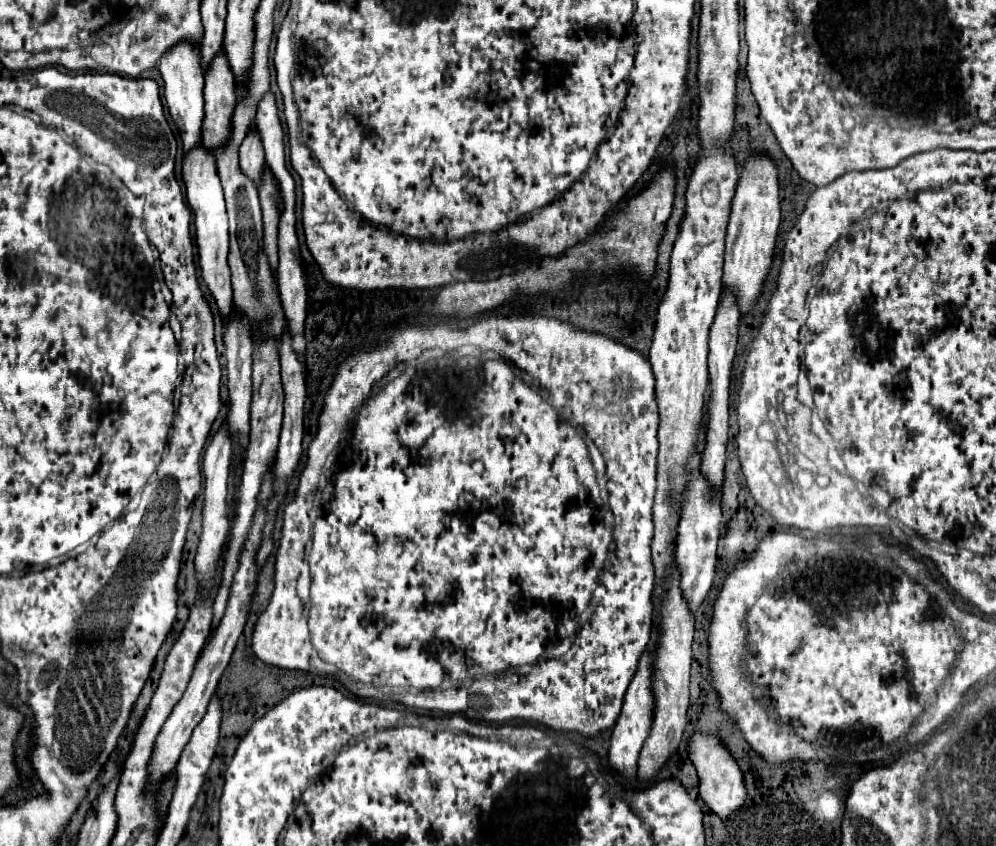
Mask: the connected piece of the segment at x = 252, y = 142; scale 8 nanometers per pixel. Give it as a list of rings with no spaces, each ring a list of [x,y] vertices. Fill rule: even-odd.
[[[250,132],[240,144],[240,172],[260,188],[260,170],[264,170],[264,148],[256,132]]]

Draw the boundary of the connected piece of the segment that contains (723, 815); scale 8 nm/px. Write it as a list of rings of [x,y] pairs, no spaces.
[[[694,732],[690,736],[688,756],[696,766],[700,778],[698,786],[700,798],[716,816],[720,816],[720,820],[728,820],[740,808],[740,804],[744,806],[746,802],[746,786],[738,762],[728,754],[728,748],[724,746],[724,742],[720,742],[720,738],[716,738],[716,734],[704,734],[704,732]]]

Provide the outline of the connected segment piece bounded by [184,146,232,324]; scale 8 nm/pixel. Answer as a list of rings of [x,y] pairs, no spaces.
[[[204,146],[194,148],[184,158],[184,182],[186,182],[186,198],[190,208],[194,210],[194,226],[196,226],[196,246],[198,246],[198,264],[202,270],[202,280],[210,290],[224,324],[228,324],[228,310],[232,306],[232,284],[230,284],[230,266],[228,266],[228,216],[222,196],[220,178],[216,172],[216,160]]]

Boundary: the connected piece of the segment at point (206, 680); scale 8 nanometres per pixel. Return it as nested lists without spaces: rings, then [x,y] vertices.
[[[270,468],[268,478],[264,480],[262,492],[260,492],[260,496],[258,496],[258,510],[256,510],[256,516],[254,516],[254,524],[252,524],[252,528],[250,528],[250,532],[248,532],[248,540],[246,540],[244,550],[242,550],[242,554],[240,554],[240,568],[238,568],[236,578],[234,578],[234,584],[232,584],[232,592],[230,592],[230,600],[228,600],[226,614],[224,614],[220,626],[216,628],[216,632],[214,632],[210,644],[208,644],[208,646],[204,648],[204,652],[200,654],[200,658],[198,658],[198,662],[196,662],[196,668],[194,668],[194,674],[192,674],[192,680],[190,680],[190,684],[188,684],[184,696],[182,696],[180,702],[174,706],[172,714],[168,716],[168,720],[164,722],[164,726],[162,726],[158,738],[156,738],[156,746],[154,746],[152,758],[150,758],[150,762],[148,762],[148,780],[150,780],[150,784],[148,784],[148,794],[150,794],[152,790],[156,790],[156,786],[160,784],[160,780],[162,780],[170,770],[176,768],[176,762],[178,762],[178,758],[180,758],[184,746],[188,744],[188,738],[190,738],[192,730],[198,726],[200,718],[206,714],[206,706],[208,706],[208,702],[210,702],[210,698],[212,698],[212,692],[214,692],[214,688],[218,686],[218,680],[220,680],[222,672],[226,670],[226,666],[228,666],[228,662],[230,662],[230,656],[232,656],[232,652],[234,652],[236,640],[238,640],[238,636],[240,636],[242,630],[244,630],[246,616],[248,616],[246,604],[248,604],[248,600],[250,600],[252,594],[254,594],[252,590],[256,588],[256,576],[258,576],[258,574],[256,574],[254,556],[256,556],[256,550],[258,550],[258,546],[260,546],[260,542],[262,542],[264,504],[268,502],[268,494],[270,494],[270,490],[272,490],[272,478],[274,478],[274,476],[272,476],[272,468]]]

